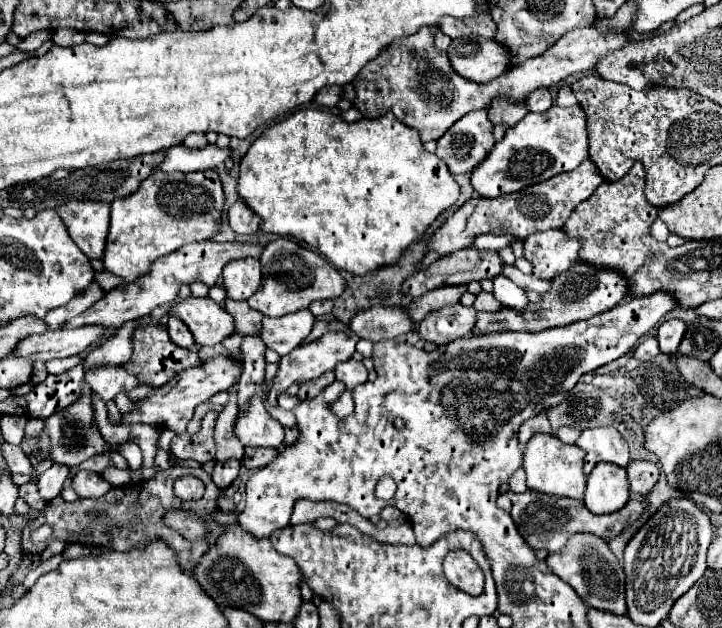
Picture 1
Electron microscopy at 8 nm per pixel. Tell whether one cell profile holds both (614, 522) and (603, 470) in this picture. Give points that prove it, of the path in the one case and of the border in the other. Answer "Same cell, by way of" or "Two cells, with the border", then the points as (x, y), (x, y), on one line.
Two cells, with the border (583, 500), (585, 507), (591, 513), (606, 515), (620, 511), (627, 504), (631, 495)

